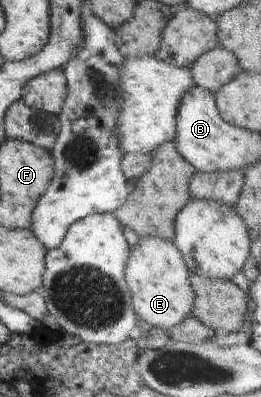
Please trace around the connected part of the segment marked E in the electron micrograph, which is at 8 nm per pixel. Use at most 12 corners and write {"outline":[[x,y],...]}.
{"outline":[[144,237],[125,279],[136,316],[169,331],[195,294],[173,242]]}

